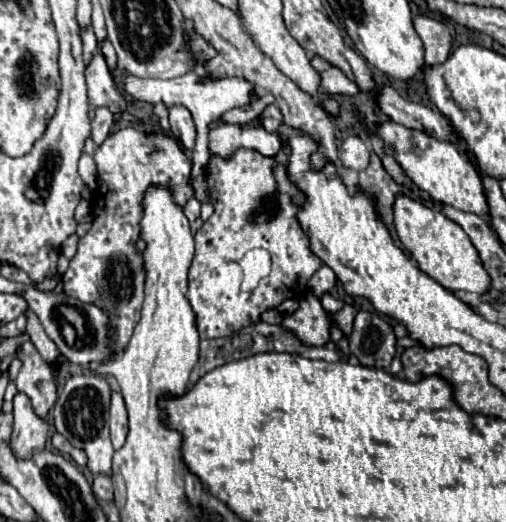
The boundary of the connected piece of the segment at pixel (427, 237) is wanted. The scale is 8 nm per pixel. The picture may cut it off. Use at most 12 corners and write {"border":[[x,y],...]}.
{"border":[[406,194],[396,234],[444,288],[484,294],[488,272],[456,222]]}

